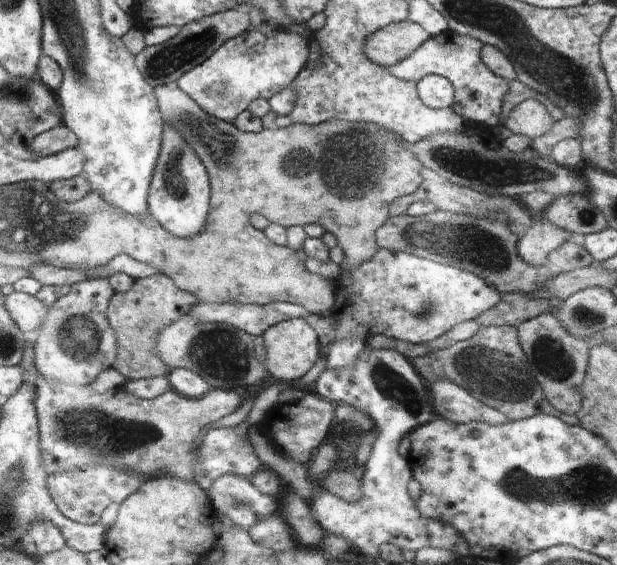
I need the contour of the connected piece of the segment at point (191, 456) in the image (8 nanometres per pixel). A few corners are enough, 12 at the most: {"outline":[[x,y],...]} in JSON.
{"outline":[[47,380],[48,475],[97,466],[196,482],[198,432],[234,392],[151,399]]}

